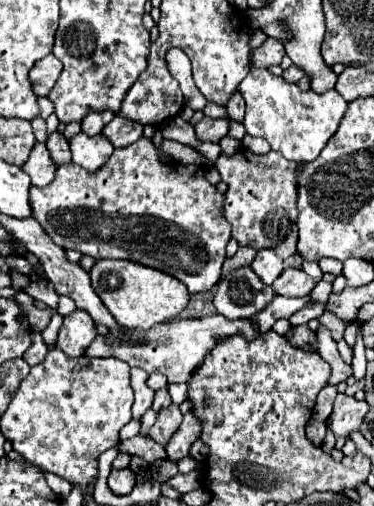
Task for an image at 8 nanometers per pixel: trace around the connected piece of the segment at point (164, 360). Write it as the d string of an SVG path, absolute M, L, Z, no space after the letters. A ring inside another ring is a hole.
M274 296L274 300L254 314L254 318L240 318L240 320L226 320L220 314L214 316L202 316L202 318L190 318L190 320L170 320L162 322L158 326L152 326L150 330L126 330L126 328L114 328L108 332L108 336L98 336L86 348L88 358L118 358L130 366L138 366L146 370L148 374L160 372L168 378L168 382L188 382L190 374L202 364L202 358L218 344L216 338L228 338L230 334L242 334L244 338L258 338L258 334L264 334L272 328L272 324L280 318L290 318L294 312L306 308L310 304L310 296L304 298L290 298L290 296Z

